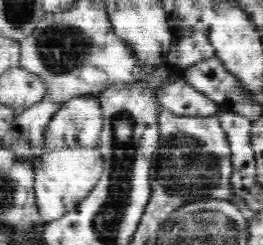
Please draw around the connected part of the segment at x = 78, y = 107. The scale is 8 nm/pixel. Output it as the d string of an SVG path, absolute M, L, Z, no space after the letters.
M94 95L65 101L45 131L45 153L62 147L97 146L103 120L100 103Z

